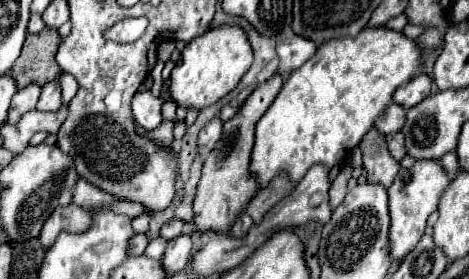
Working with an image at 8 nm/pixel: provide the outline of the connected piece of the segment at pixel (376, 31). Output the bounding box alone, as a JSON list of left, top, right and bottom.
[249,26,423,188]

